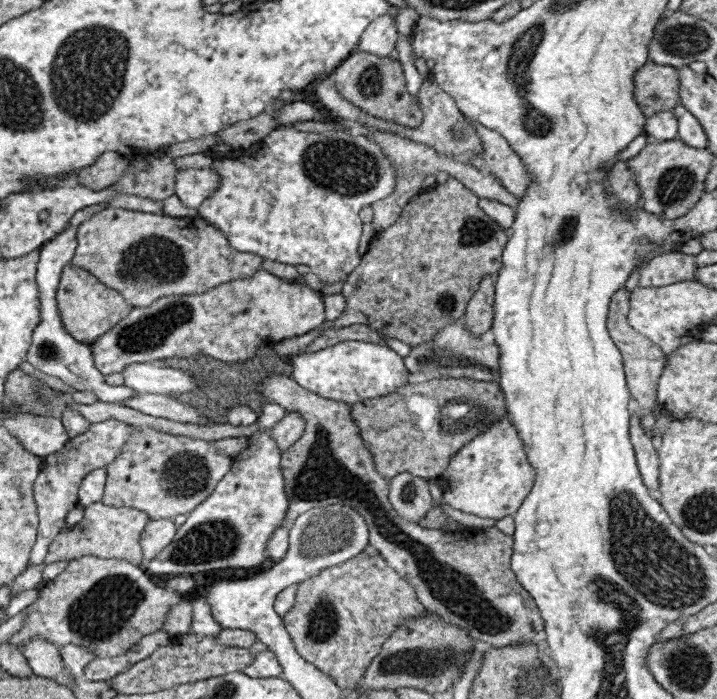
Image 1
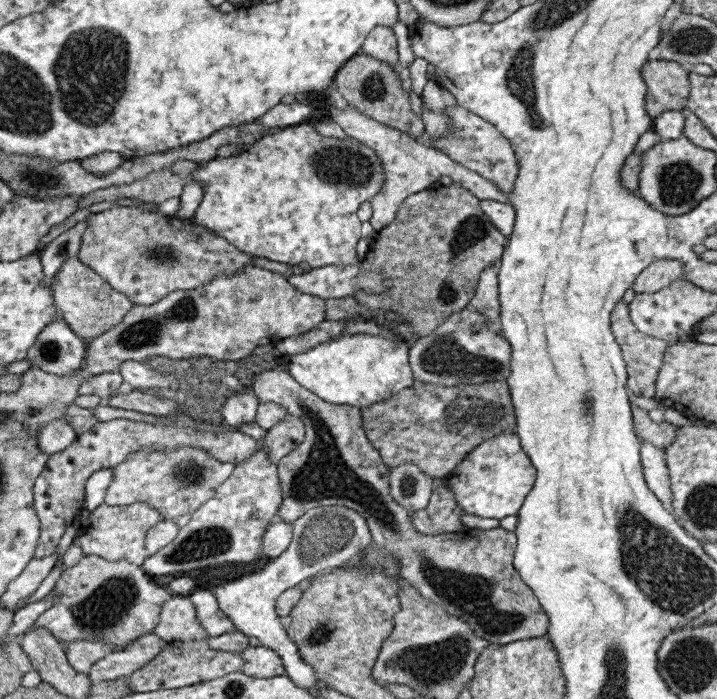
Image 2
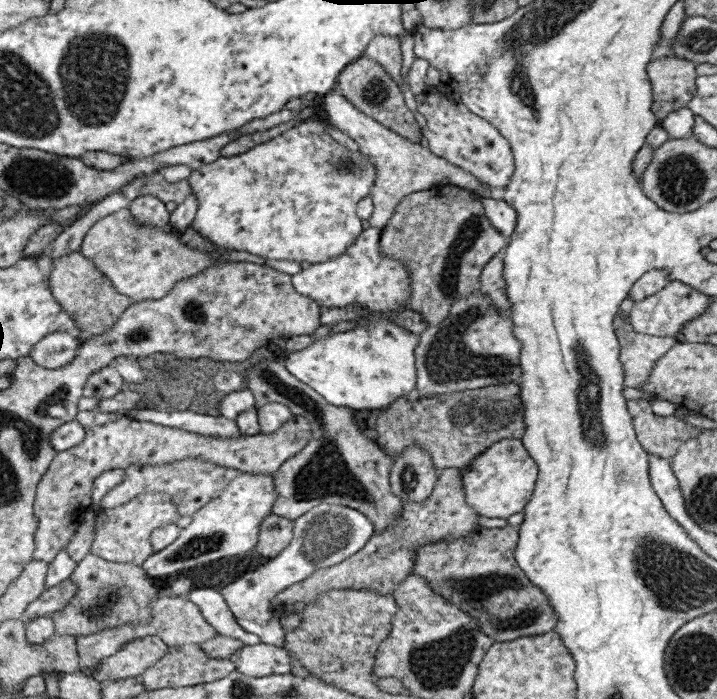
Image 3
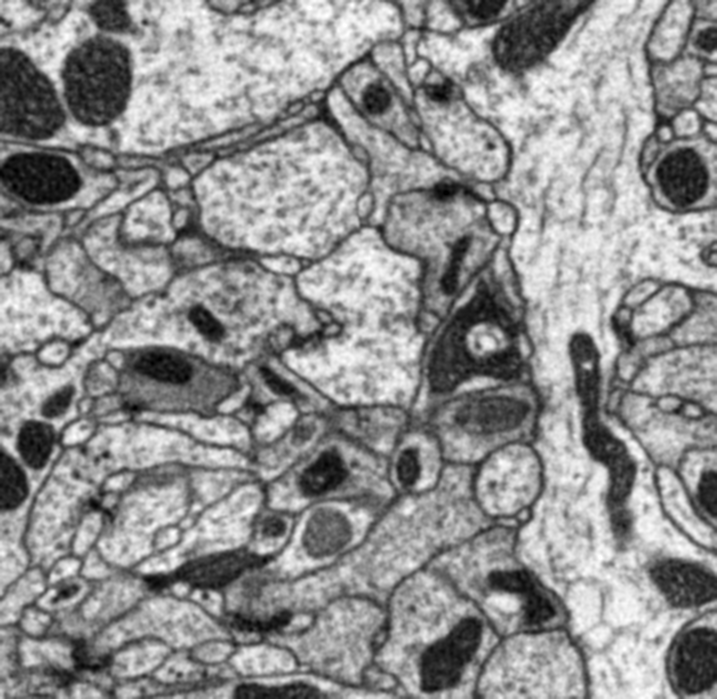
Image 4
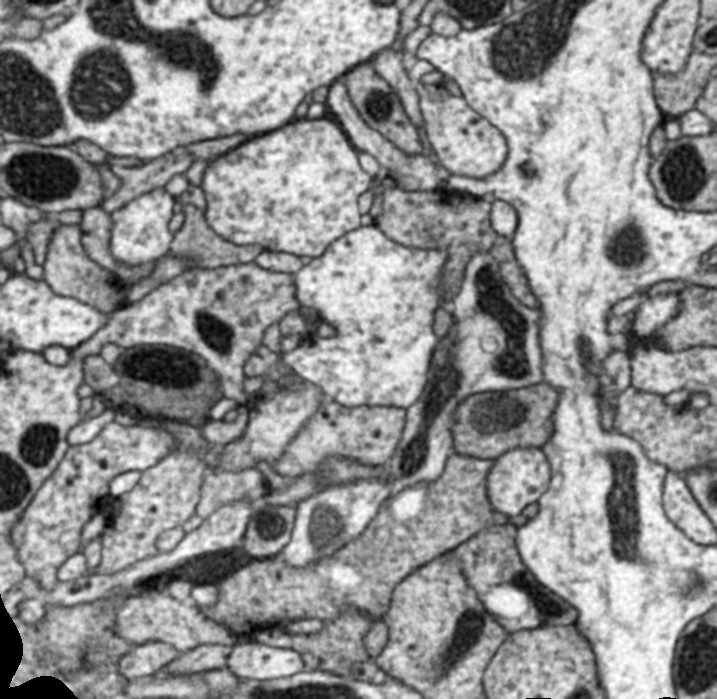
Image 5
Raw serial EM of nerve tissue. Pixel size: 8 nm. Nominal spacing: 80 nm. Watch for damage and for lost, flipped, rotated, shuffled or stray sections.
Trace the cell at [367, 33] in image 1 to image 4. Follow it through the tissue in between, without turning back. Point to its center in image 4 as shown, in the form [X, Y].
[388, 58]

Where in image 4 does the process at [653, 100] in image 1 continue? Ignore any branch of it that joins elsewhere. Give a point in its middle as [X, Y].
[676, 85]

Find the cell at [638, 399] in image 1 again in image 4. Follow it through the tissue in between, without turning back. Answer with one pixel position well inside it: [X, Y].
[634, 351]

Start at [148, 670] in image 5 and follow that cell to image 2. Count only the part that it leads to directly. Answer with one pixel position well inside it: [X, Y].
[141, 651]

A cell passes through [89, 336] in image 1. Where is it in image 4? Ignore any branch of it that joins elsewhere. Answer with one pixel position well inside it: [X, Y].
[69, 273]

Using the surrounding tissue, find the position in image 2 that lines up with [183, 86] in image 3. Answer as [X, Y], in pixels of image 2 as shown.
[183, 86]

